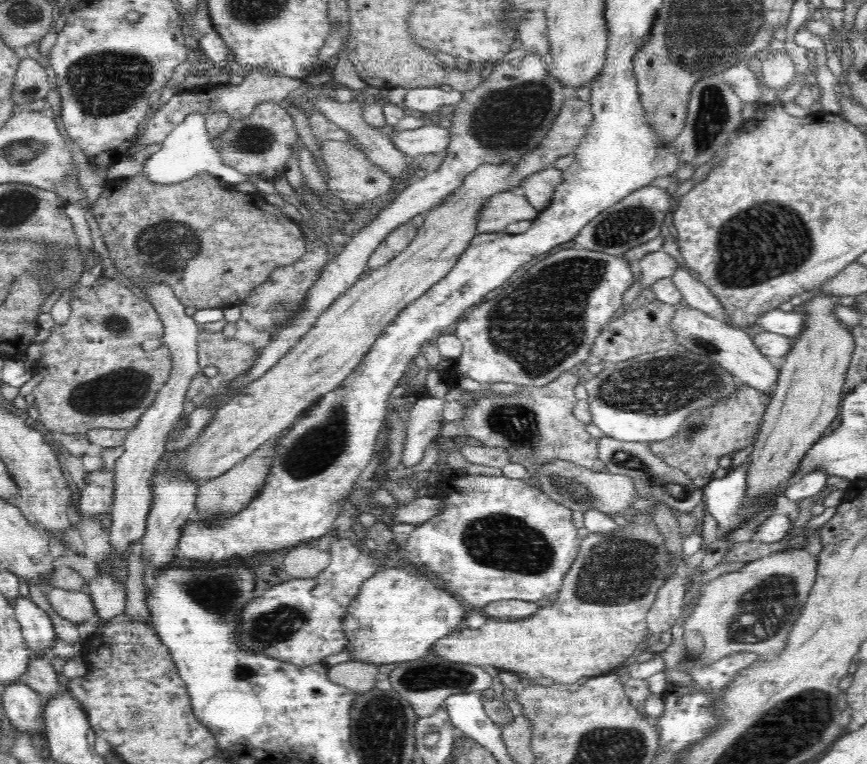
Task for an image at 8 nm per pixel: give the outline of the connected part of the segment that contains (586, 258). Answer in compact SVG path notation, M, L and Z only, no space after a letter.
M570 248L570 250L560 250L552 256L548 256L546 260L538 262L536 266L532 266L524 276L520 276L506 292L502 292L498 298L494 300L488 300L480 306L474 306L470 314L465 314L463 318L460 318L453 326L452 331L455 336L463 343L462 354L450 362L450 365L442 373L442 377L445 384L448 385L449 390L455 388L456 382L460 378L472 378L479 383L492 384L494 382L513 382L519 386L530 386L534 388L542 388L550 384L552 380L556 380L560 374L568 372L570 368L574 368L576 364L580 364L582 360L586 360L592 352L592 344L595 344L596 338L601 334L604 324L606 324L614 314L616 310L622 306L622 298L626 294L626 290L632 286L634 282L635 271L637 266L633 267L632 263L624 261L619 256L612 256L601 252L594 252L592 250L586 249L576 249Z

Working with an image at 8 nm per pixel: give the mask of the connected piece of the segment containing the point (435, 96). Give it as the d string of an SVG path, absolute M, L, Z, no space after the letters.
M440 86L418 87L408 89L401 106L405 105L410 110L418 110L427 115L441 106L461 101L463 93L457 90L443 91Z

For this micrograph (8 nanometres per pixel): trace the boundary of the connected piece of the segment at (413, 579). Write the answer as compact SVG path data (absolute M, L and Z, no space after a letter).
M400 563L398 566L380 568L374 576L364 581L356 598L352 600L346 616L342 620L342 631L348 637L351 660L364 660L378 666L397 662L410 662L429 655L434 642L452 634L461 628L464 617L469 611L460 598L444 591L438 584L432 582L432 577L423 575L418 568Z

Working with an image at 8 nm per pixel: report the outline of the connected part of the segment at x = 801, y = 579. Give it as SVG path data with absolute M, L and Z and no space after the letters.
M803 549L794 550L792 554L788 552L772 552L772 554L768 554L768 556L764 556L764 558L760 558L758 560L754 560L754 562L745 563L740 567L737 571L732 571L729 573L724 573L711 580L708 584L705 584L704 591L701 592L699 599L697 600L696 606L693 609L693 612L687 616L686 620L683 622L683 628L685 630L698 630L700 632L702 638L704 639L704 647L700 654L700 661L707 665L711 662L716 662L725 656L728 656L732 653L739 653L740 651L753 652L760 656L763 656L765 660L774 660L784 648L786 648L786 640L788 640L788 634L790 634L790 630L792 630L792 626L794 626L794 622L798 620L798 616L800 616L800 610L802 610L804 604L806 604L806 600L808 600L808 594L810 594L810 590L812 590L812 586L815 582L815 578L817 575L817 559L815 559L810 553Z

